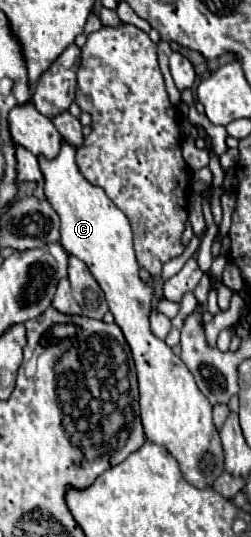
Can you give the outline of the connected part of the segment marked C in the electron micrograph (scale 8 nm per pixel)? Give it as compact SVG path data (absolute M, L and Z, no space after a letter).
M62 144L60 154L54 160L40 158L40 170L44 174L44 192L52 208L58 212L62 228L60 244L64 250L80 258L100 288L104 290L110 312L116 324L124 332L124 338L132 350L138 384L140 384L140 418L144 434L150 442L164 446L180 464L182 476L196 488L208 488L224 472L224 452L218 428L212 420L212 404L198 392L194 376L182 358L176 356L164 340L158 340L150 332L150 310L154 300L154 288L138 276L138 262L132 248L132 230L128 218L114 206L106 192L92 186L76 166L76 150L70 144Z

